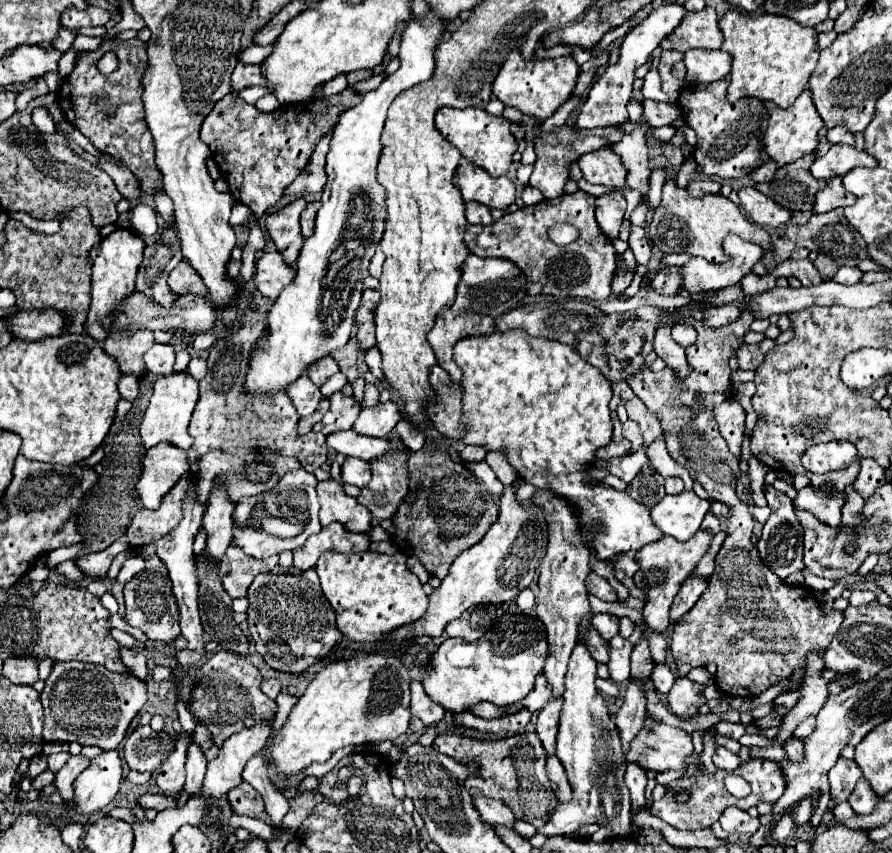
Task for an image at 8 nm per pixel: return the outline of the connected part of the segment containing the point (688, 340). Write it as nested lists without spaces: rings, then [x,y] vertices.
[[[677,323],[677,325],[673,327],[673,339],[675,339],[681,347],[687,347],[687,345],[693,345],[693,343],[695,343],[697,331],[695,331],[691,325]]]

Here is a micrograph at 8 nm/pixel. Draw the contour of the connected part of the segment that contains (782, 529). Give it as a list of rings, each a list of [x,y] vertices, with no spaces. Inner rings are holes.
[[[765,485],[765,497],[767,497],[769,507],[773,509],[773,513],[771,513],[771,517],[767,519],[767,523],[765,523],[765,527],[763,527],[763,535],[761,535],[759,543],[757,543],[757,549],[759,549],[759,555],[761,555],[763,563],[765,563],[779,579],[787,579],[791,573],[801,571],[801,573],[805,575],[805,585],[807,585],[809,589],[817,589],[817,591],[827,591],[827,589],[831,589],[835,583],[831,583],[831,581],[827,581],[827,579],[815,577],[815,575],[807,573],[805,567],[803,567],[803,541],[801,541],[803,529],[801,529],[801,523],[797,521],[797,515],[795,515],[793,505],[791,505],[793,501],[791,501],[785,493],[777,491],[773,485]]]

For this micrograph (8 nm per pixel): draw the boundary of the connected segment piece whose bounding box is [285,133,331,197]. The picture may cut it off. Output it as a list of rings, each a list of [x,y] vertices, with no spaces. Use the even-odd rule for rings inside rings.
[[[327,133],[315,147],[313,155],[309,157],[309,165],[299,173],[299,177],[285,189],[287,195],[301,197],[303,193],[317,193],[325,187],[327,177],[325,177],[325,157],[329,153],[329,141],[331,135]]]

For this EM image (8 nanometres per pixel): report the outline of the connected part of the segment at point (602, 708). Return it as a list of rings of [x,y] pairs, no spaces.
[[[579,645],[571,653],[569,671],[565,675],[565,703],[559,719],[559,735],[557,735],[557,757],[565,765],[569,783],[573,787],[573,799],[569,803],[559,805],[547,825],[539,829],[545,835],[565,835],[577,831],[585,823],[599,823],[611,831],[611,835],[627,837],[631,835],[631,799],[629,789],[625,789],[623,773],[625,773],[625,757],[619,745],[619,733],[613,723],[613,717],[607,709],[603,695],[599,695],[595,687],[597,669],[595,661],[585,649]]]

